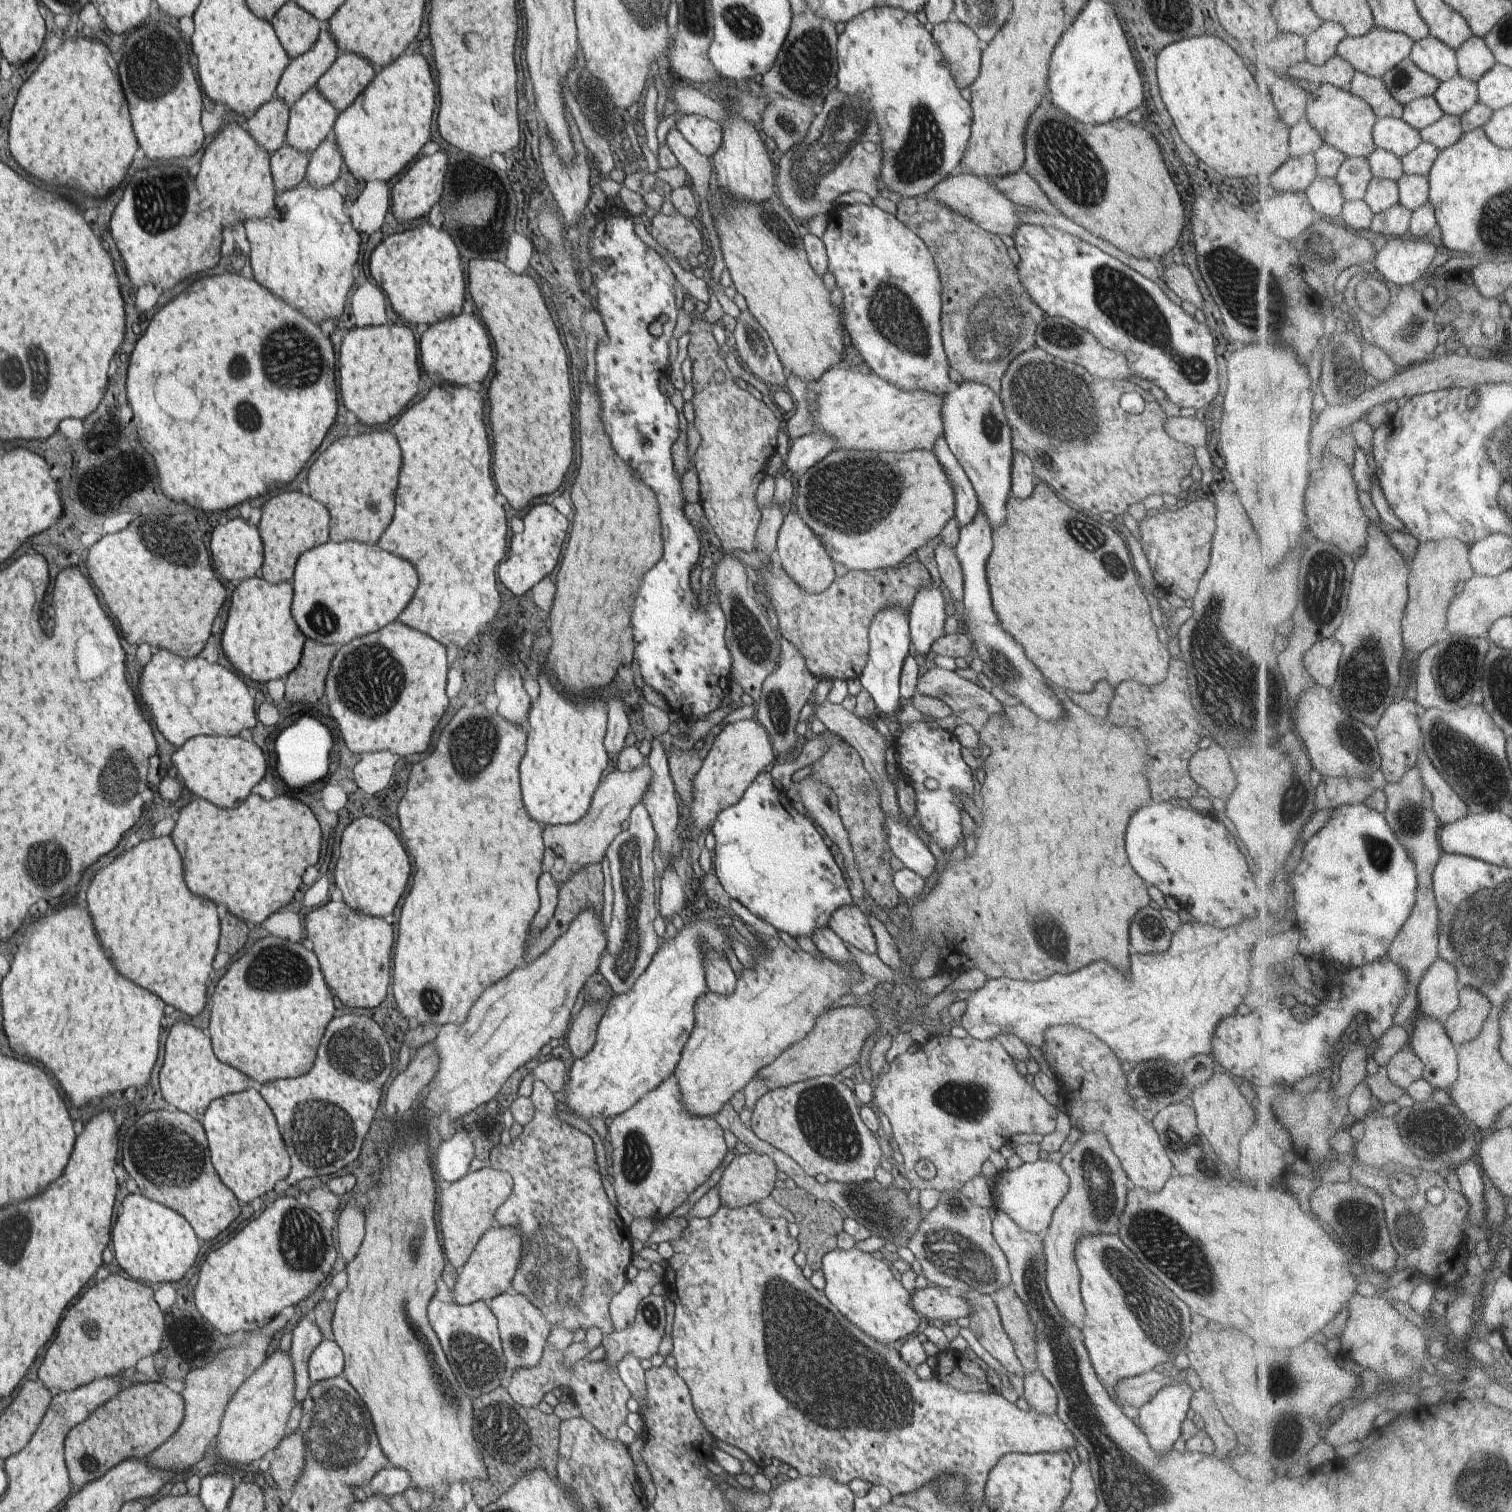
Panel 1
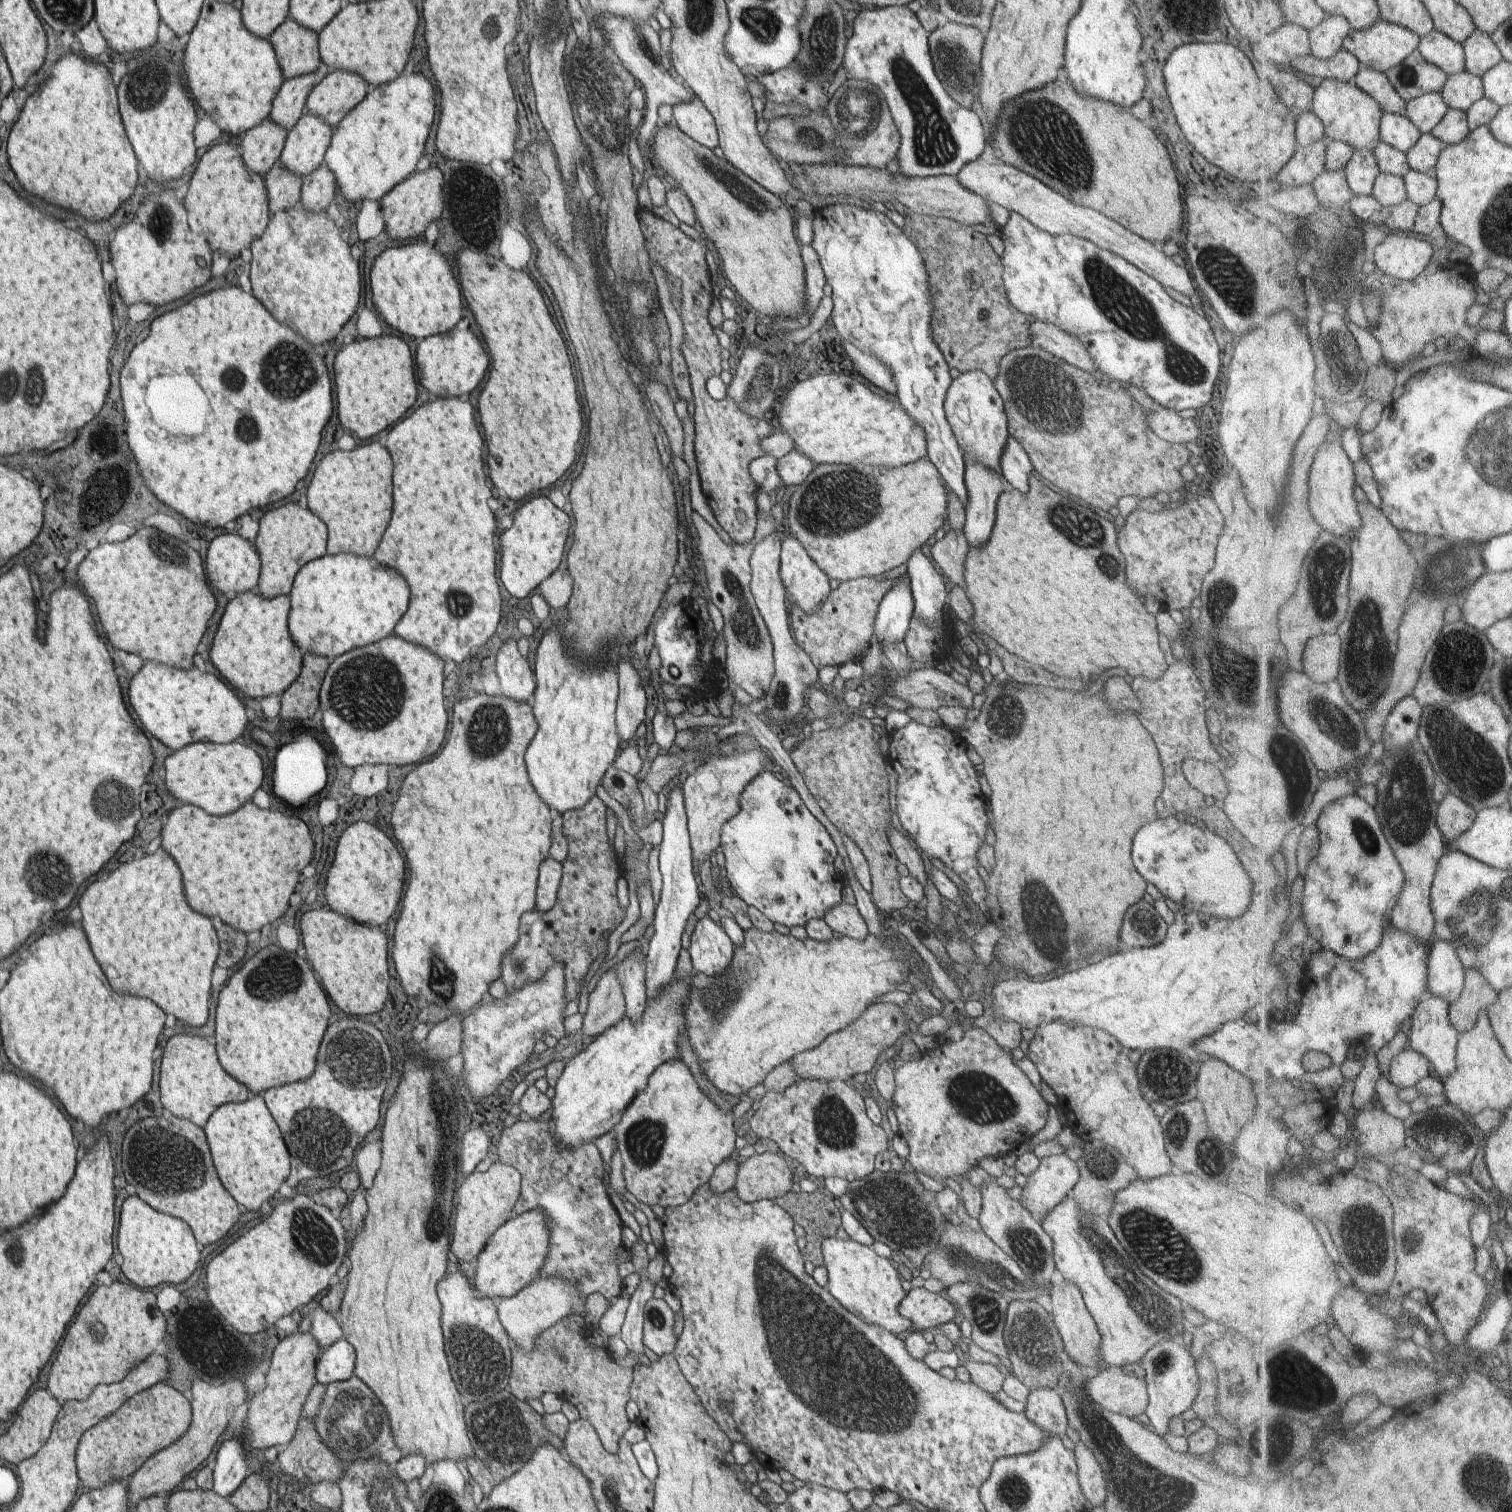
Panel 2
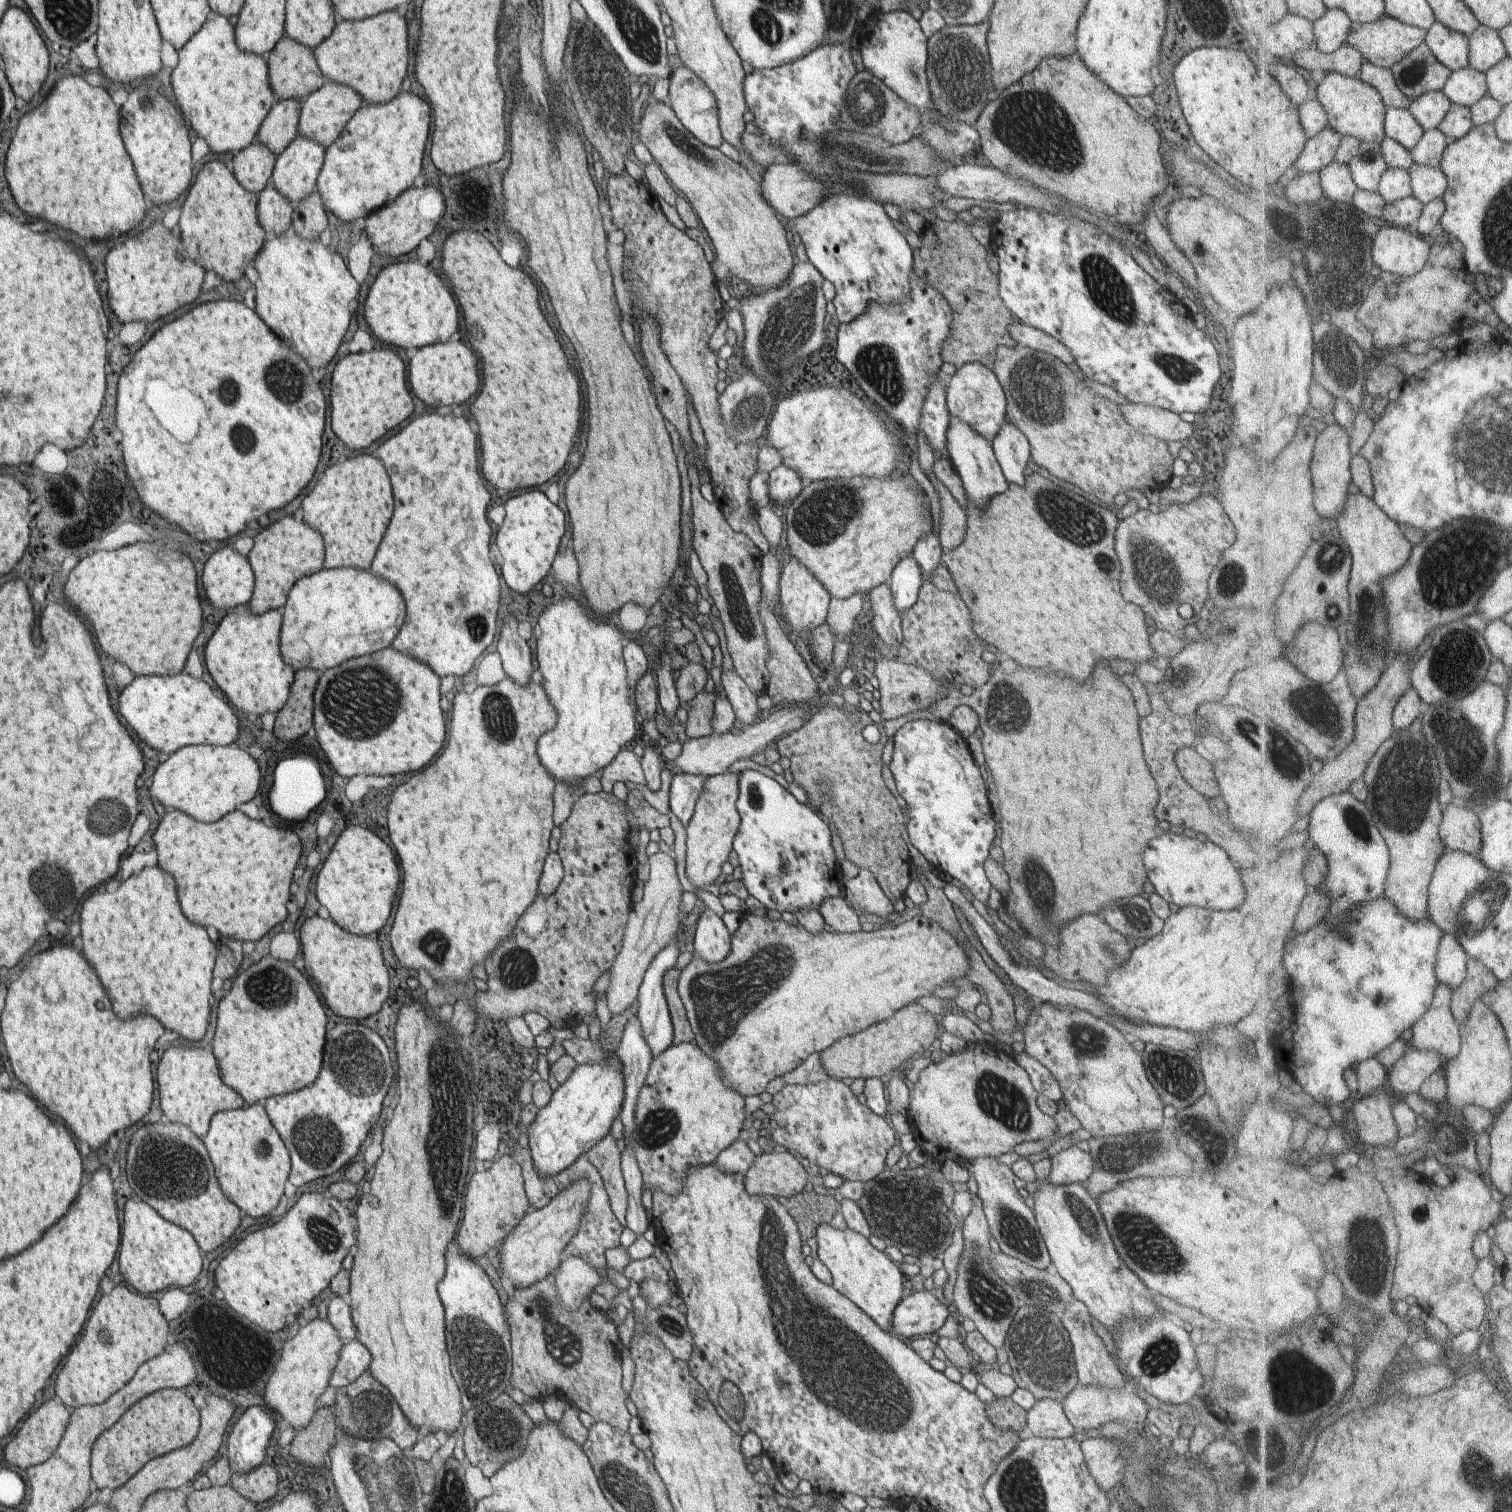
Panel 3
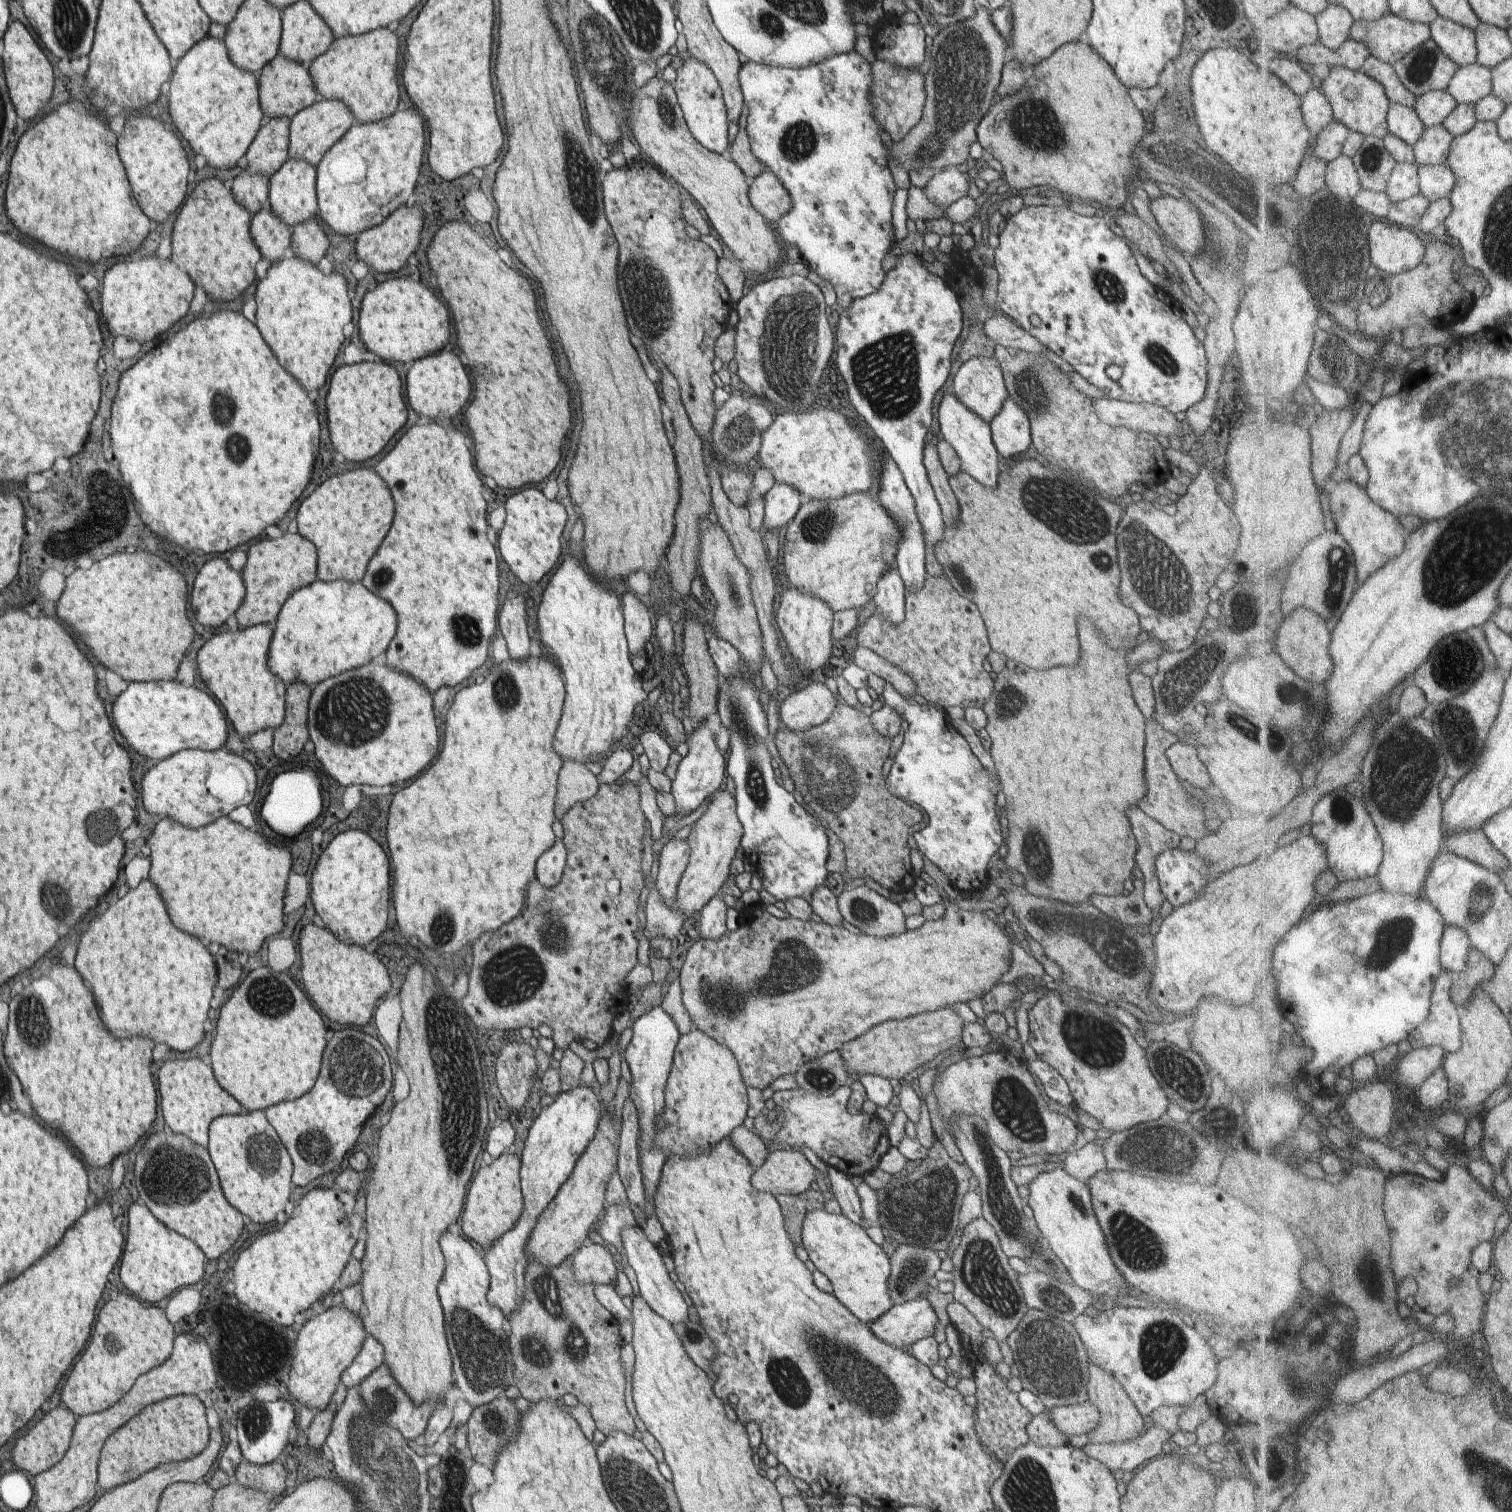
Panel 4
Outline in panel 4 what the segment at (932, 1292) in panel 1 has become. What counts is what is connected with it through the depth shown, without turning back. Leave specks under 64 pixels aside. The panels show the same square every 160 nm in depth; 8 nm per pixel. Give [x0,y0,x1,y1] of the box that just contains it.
[868,1295,938,1349]

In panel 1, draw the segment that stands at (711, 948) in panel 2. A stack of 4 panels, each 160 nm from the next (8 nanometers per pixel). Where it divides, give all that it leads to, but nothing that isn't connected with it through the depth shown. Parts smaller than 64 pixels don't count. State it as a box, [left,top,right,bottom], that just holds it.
[704,952,737,995]

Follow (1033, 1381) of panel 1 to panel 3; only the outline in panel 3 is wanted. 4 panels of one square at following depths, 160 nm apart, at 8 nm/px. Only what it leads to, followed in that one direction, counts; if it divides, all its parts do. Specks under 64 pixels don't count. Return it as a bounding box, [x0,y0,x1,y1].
[1026,1399,1076,1439]

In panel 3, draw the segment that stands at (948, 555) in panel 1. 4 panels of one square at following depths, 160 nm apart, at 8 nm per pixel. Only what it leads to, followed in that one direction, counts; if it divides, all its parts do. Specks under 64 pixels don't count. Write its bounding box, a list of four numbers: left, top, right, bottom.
[928,473,967,551]

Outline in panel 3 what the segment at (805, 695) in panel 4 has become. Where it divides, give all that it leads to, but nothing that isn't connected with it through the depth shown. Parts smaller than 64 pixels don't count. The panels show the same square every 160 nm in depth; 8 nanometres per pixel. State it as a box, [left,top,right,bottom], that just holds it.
[668,705,811,777]

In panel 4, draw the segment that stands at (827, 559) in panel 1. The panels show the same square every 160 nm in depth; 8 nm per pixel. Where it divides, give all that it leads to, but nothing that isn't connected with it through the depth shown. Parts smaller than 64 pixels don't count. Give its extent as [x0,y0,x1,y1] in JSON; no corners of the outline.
[775,586,838,671]

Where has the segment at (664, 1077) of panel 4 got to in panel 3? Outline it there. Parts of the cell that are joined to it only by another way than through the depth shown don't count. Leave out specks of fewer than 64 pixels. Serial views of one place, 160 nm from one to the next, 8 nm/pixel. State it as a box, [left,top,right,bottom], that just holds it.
[638,942,680,1057]

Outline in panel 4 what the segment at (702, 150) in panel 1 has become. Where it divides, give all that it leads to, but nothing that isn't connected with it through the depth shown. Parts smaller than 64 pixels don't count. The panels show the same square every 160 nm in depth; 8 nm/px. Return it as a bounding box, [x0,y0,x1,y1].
[673,56,728,154]

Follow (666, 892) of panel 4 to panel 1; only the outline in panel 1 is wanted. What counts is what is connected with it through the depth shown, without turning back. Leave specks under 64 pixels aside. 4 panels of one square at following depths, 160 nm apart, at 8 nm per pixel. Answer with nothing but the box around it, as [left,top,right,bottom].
[563,1000,607,1059]

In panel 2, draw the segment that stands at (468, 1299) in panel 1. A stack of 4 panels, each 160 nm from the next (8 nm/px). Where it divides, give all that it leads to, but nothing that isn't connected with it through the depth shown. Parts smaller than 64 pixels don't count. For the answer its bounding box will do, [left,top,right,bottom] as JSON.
[474,1209,550,1301]

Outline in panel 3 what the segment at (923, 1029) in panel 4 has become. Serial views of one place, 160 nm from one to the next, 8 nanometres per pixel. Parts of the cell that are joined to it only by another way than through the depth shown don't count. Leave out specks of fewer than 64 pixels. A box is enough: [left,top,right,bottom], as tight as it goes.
[820,1002,942,1081]

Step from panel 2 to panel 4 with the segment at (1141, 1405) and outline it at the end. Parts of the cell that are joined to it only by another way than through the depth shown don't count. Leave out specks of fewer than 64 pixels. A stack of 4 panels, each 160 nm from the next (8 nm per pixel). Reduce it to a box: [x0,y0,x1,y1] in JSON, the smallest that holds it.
[1050,1400,1100,1437]

